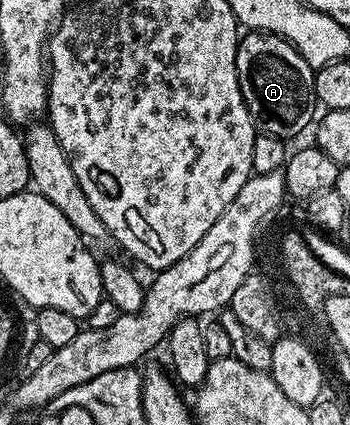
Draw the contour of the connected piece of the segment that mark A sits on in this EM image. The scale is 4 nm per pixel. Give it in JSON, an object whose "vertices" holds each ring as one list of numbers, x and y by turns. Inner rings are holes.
{"vertices":[[244,33,237,48,237,80,258,133,292,140,312,125,317,111,315,70,291,42,277,34]]}

